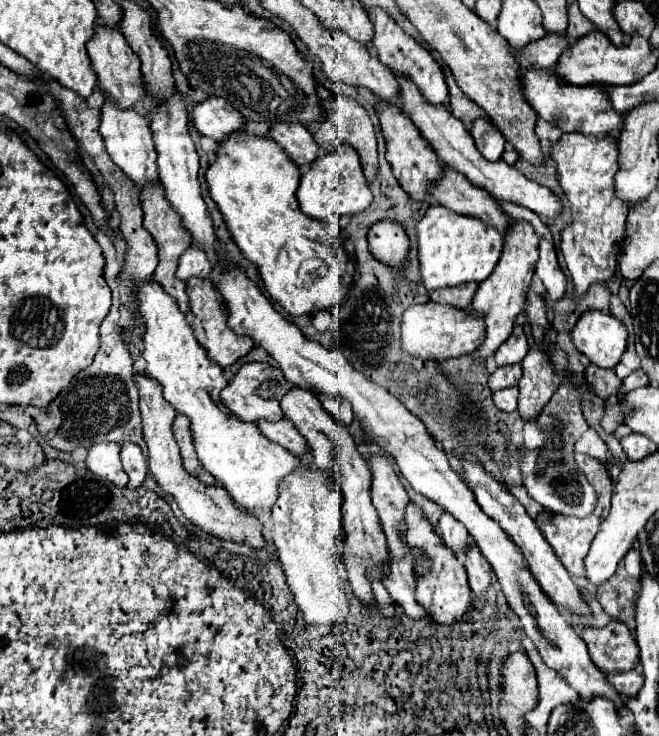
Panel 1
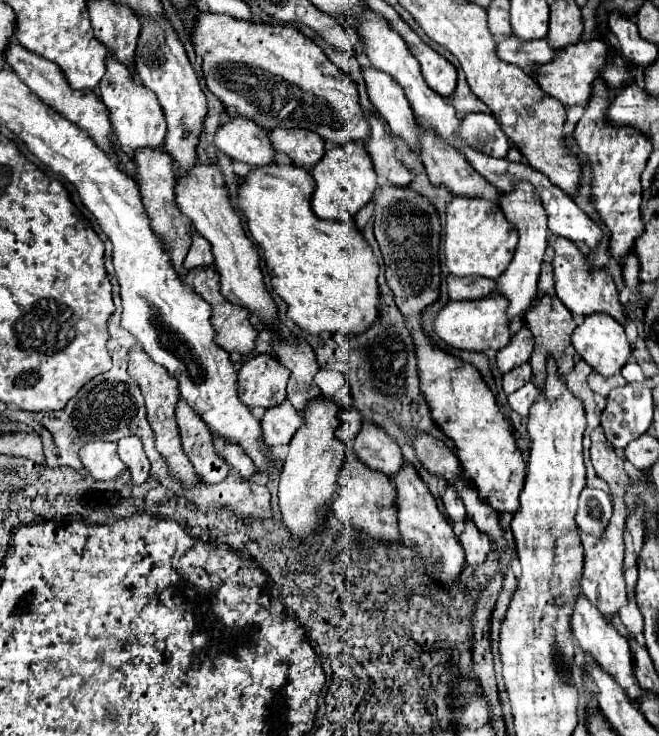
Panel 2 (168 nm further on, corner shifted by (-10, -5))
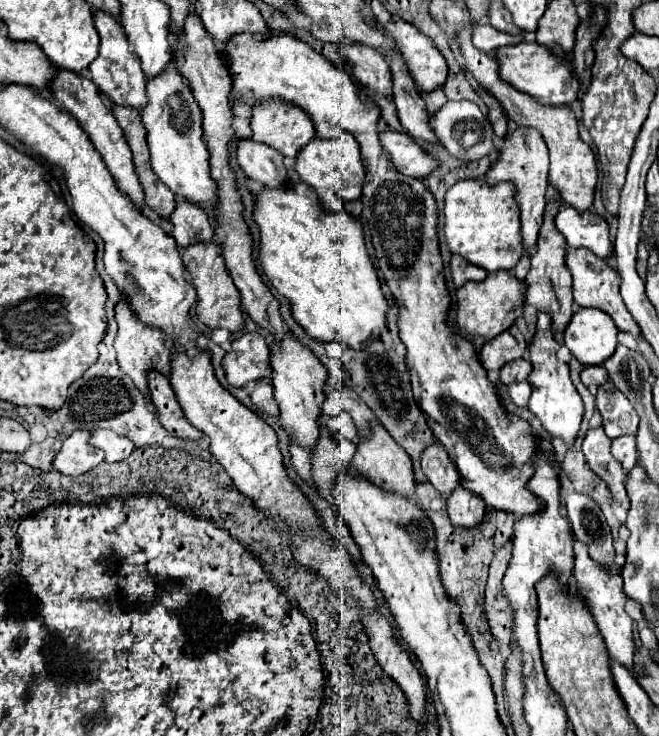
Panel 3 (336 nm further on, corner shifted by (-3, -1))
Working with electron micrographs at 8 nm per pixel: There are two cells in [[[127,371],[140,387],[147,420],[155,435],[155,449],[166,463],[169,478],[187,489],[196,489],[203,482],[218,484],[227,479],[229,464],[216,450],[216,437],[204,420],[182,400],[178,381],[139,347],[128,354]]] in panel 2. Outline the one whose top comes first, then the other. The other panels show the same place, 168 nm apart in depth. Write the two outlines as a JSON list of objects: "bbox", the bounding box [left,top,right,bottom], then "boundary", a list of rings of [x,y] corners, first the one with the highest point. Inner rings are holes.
[{"bbox":[127,347,203,489],"boundary":[[[136,347],[128,354],[127,371],[130,377],[140,387],[145,407],[147,409],[147,420],[155,435],[155,449],[164,459],[167,466],[169,478],[187,489],[196,489],[203,484],[203,479],[196,473],[192,463],[188,460],[182,441],[180,431],[176,422],[176,404],[181,399],[178,381],[161,365],[154,363],[142,348]]]},{"bbox":[176,398,229,484],"boundary":[[[182,398],[176,404],[176,422],[188,460],[203,482],[218,484],[227,479],[229,467],[216,450],[215,435]]]}]

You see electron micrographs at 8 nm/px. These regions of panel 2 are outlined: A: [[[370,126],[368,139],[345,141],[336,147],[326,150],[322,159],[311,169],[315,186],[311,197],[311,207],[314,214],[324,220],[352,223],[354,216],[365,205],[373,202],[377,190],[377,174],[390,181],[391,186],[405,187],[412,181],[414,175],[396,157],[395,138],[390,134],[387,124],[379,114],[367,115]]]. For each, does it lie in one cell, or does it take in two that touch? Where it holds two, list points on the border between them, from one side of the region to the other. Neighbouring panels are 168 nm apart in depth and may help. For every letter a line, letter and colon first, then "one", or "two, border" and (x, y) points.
A: two, border (361, 142), (369, 154), (370, 161), (376, 172)

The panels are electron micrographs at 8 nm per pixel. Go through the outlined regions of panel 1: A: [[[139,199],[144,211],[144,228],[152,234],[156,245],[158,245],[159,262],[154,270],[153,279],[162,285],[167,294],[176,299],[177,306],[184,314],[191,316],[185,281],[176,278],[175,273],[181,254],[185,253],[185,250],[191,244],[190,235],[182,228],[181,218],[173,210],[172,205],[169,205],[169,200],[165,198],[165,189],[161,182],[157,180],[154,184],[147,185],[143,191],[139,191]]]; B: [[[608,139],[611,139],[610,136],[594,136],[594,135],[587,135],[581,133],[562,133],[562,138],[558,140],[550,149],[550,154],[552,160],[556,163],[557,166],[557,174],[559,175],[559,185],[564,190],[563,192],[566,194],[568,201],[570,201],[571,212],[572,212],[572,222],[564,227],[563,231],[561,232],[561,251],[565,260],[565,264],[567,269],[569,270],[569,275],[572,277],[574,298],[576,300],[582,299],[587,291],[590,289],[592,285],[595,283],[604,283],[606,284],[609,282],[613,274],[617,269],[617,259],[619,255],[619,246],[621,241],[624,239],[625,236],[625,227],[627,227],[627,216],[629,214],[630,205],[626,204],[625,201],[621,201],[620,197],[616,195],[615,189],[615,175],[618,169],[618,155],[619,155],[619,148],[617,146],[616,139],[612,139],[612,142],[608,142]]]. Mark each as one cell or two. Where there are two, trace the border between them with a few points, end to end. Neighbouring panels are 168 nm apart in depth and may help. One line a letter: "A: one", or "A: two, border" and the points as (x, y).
A: one
B: one

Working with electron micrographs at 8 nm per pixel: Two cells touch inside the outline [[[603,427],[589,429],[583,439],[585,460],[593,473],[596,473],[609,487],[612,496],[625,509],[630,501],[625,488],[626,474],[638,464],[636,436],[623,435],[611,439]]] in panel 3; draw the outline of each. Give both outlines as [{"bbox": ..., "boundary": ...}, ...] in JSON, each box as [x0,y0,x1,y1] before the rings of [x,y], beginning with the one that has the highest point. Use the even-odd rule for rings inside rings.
[{"bbox":[582,426,630,509],"boundary":[[[600,426],[586,432],[582,443],[583,454],[591,471],[605,481],[612,496],[623,508],[628,509],[630,501],[625,488],[626,474],[620,463],[612,458],[610,453],[612,439],[607,437],[603,429]]]},{"bbox":[610,435,638,474],"boundary":[[[623,435],[612,439],[610,453],[612,458],[620,463],[625,474],[629,474],[631,468],[638,464],[636,436]]]}]

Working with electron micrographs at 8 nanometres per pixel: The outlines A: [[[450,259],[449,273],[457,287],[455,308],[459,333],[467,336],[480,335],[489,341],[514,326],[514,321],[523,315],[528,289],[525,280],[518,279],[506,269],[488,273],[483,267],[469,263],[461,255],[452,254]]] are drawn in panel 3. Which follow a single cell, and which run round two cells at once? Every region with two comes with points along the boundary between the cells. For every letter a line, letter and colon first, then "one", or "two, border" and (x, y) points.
A: two, border (488, 274), (481, 280), (470, 280), (457, 288)

